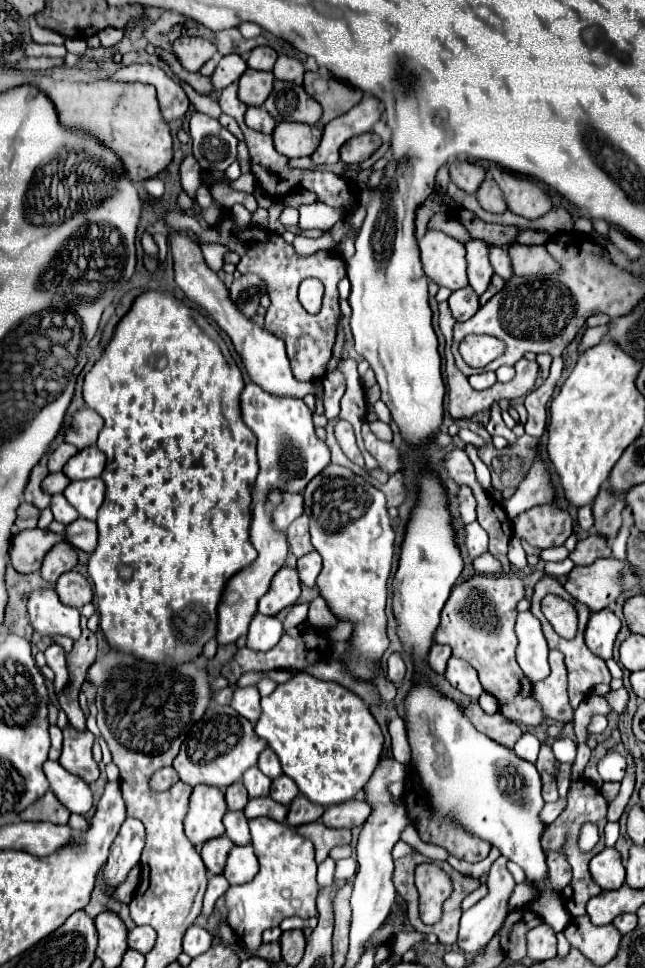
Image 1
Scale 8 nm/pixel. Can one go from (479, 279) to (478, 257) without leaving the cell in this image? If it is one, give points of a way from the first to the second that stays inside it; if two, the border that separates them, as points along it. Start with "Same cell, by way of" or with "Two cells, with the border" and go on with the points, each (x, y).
Same cell, by way of (475, 278)

